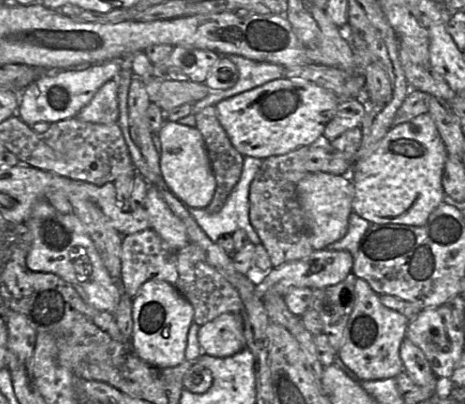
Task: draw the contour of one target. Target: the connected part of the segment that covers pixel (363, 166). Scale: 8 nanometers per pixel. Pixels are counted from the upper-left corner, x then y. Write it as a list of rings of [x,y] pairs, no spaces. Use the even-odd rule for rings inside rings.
[[[428,113],[391,127],[375,149],[351,169],[349,178],[354,188],[352,211],[371,224],[425,225],[429,215],[446,199],[442,187],[446,158],[445,145]]]

